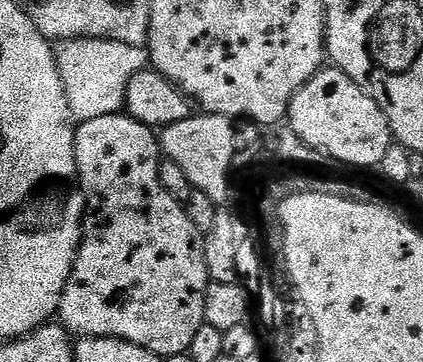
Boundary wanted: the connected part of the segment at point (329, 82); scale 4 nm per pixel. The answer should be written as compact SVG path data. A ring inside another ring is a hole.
M334 66L324 67L313 78L309 78L305 86L297 90L297 94L293 94L287 111L287 120L289 127L309 147L323 153L324 157L331 159L332 156L333 159L340 160L343 164L352 164L355 168L382 165L385 154L393 143L391 127L381 106L377 106L377 102L373 102L373 98L369 98L369 94L365 94L365 90L361 90L361 86L353 82L353 78L349 78L340 68Z

